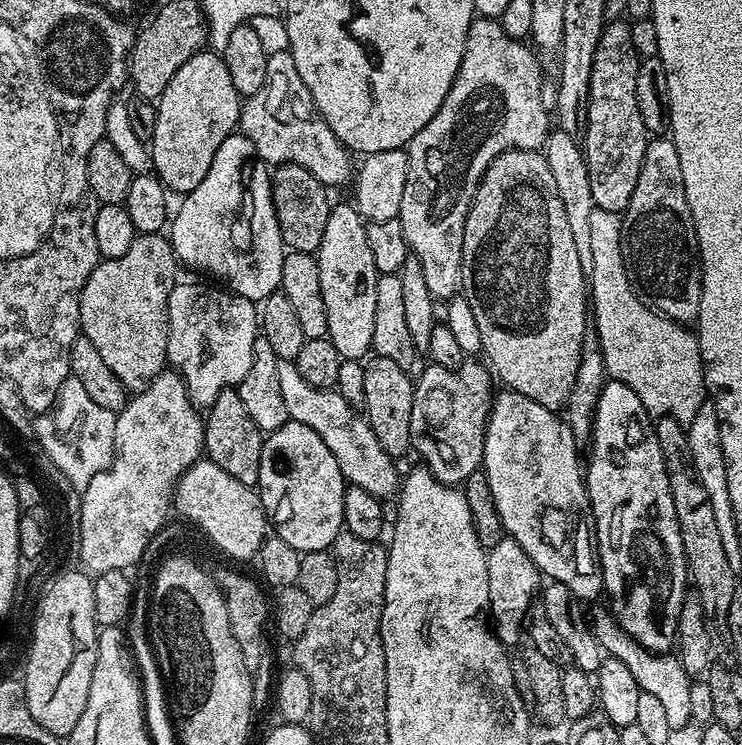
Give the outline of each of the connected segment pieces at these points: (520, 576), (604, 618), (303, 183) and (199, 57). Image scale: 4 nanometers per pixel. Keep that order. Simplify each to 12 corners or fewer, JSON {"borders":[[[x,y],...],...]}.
{"borders":[[[516,540],[487,549],[488,610],[505,646],[522,629],[542,573]],[[607,607],[590,612],[596,640],[655,694],[672,729],[686,727],[693,677],[672,654],[648,652]],[[275,165],[285,249],[317,253],[334,204],[310,170]],[[212,50],[155,107],[155,175],[190,193],[237,131],[242,97]]]}

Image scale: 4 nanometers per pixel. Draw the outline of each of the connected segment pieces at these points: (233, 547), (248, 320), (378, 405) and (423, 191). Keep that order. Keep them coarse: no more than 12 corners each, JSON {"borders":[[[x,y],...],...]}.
{"borders":[[[201,458],[174,508],[232,560],[269,535],[260,493]],[[178,282],[168,364],[207,410],[246,378],[257,305]],[[373,355],[362,412],[390,457],[410,452],[413,377]],[[473,19],[406,145],[398,219],[437,301],[484,171],[543,149],[541,57]]]}

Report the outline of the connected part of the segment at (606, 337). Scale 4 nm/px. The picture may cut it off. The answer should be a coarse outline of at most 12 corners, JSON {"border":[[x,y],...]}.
{"border":[[590,213],[590,316],[605,370],[653,417],[706,402],[695,331],[649,308],[621,213]]}

